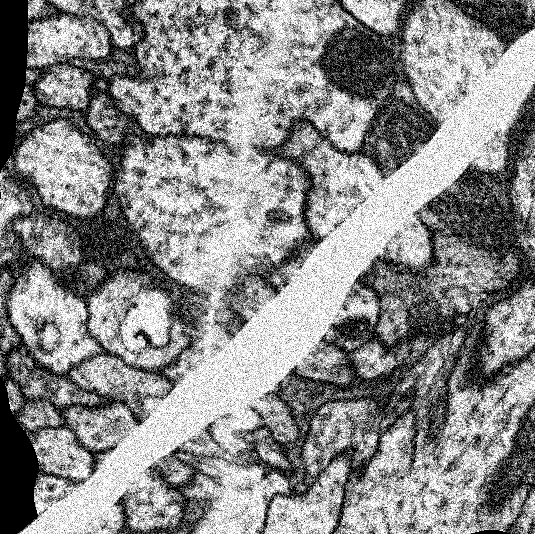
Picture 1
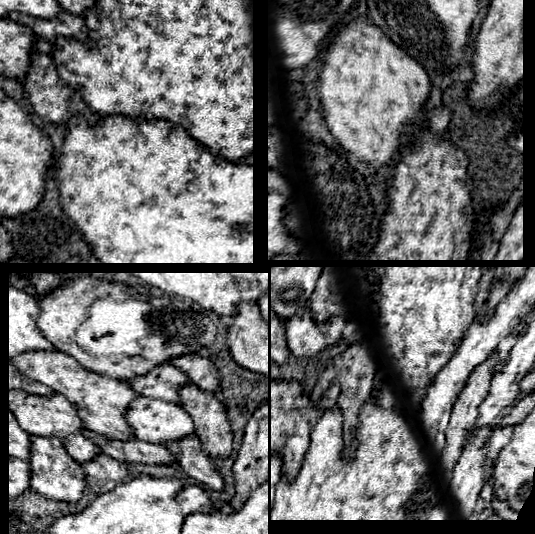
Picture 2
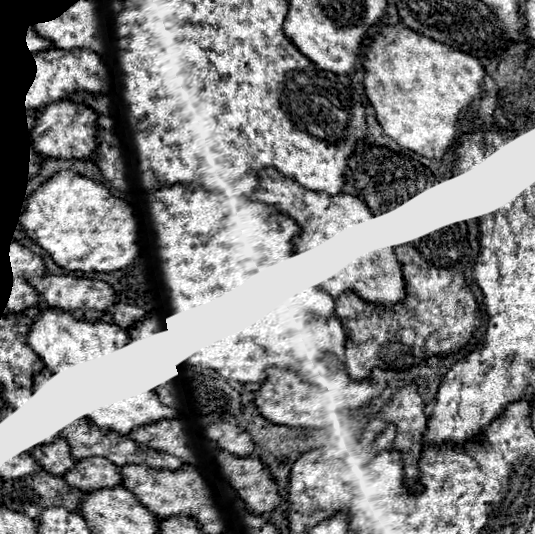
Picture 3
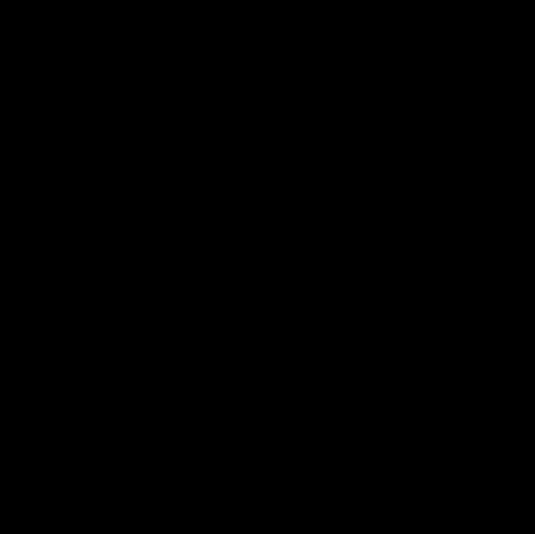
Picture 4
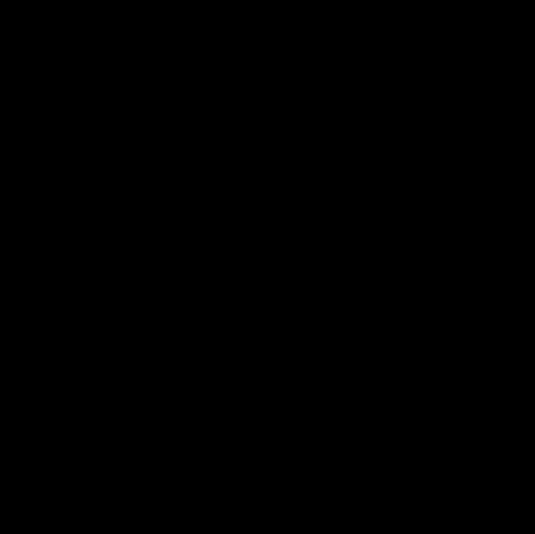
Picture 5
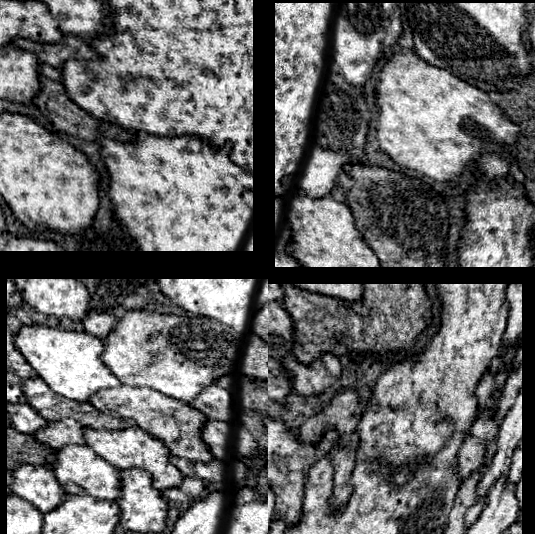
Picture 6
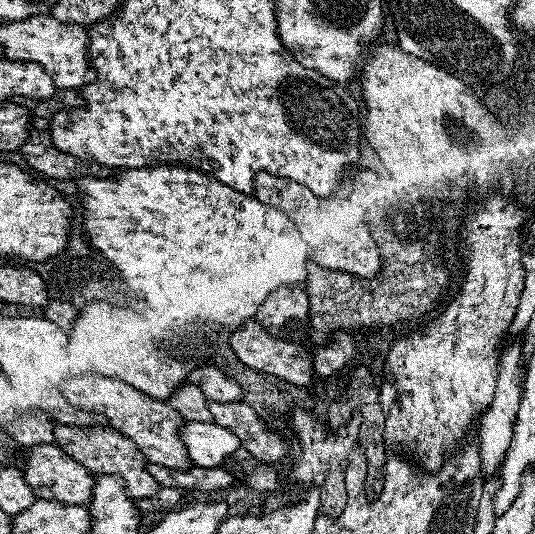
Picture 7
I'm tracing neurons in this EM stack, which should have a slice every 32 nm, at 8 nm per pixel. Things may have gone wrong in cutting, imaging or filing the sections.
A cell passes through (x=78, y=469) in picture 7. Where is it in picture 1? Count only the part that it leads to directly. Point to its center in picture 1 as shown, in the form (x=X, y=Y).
(x=55, y=450)

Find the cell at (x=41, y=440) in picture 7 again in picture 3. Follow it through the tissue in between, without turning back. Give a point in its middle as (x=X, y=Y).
(x=94, y=474)

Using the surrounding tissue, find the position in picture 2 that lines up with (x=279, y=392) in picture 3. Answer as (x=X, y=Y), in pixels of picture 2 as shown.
(x=249, y=331)

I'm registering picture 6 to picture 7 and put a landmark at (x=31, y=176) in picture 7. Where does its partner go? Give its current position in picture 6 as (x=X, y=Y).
(x=55, y=135)

